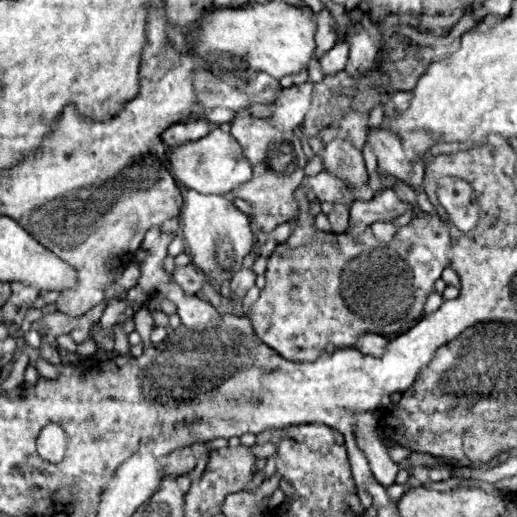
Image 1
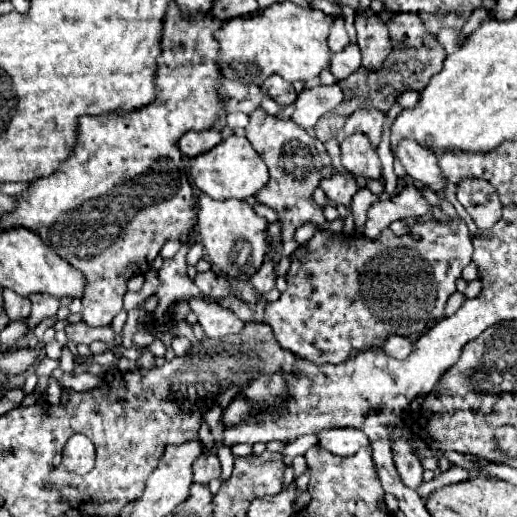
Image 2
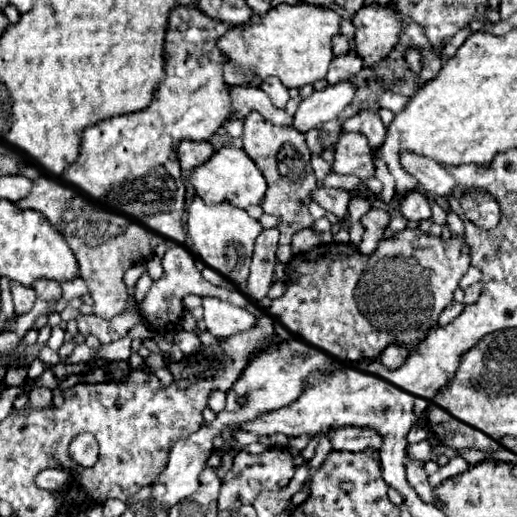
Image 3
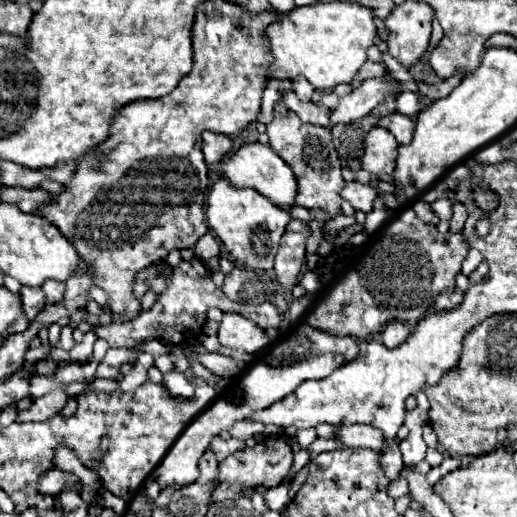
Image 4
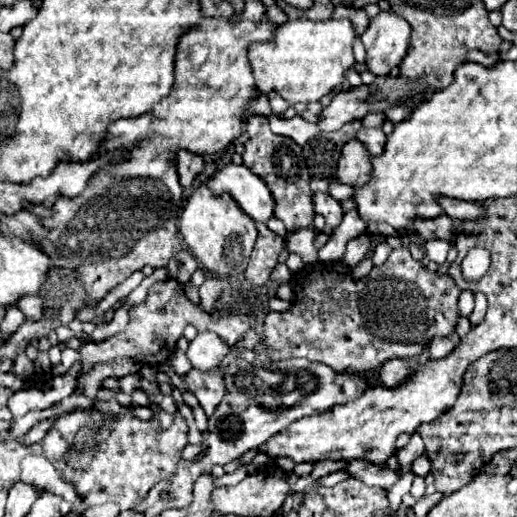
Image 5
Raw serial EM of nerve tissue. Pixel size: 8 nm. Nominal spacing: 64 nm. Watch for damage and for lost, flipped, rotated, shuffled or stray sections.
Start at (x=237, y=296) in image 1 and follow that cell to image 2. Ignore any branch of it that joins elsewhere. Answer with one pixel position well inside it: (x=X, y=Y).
(x=264, y=281)

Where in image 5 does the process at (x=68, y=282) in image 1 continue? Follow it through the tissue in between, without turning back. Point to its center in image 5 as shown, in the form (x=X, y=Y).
(x=4, y=268)

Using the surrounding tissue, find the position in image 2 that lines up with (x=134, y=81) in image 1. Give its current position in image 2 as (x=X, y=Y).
(x=147, y=90)

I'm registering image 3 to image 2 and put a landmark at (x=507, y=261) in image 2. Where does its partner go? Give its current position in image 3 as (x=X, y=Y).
(x=504, y=266)

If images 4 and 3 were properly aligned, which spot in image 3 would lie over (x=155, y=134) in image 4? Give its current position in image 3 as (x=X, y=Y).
(x=131, y=148)

